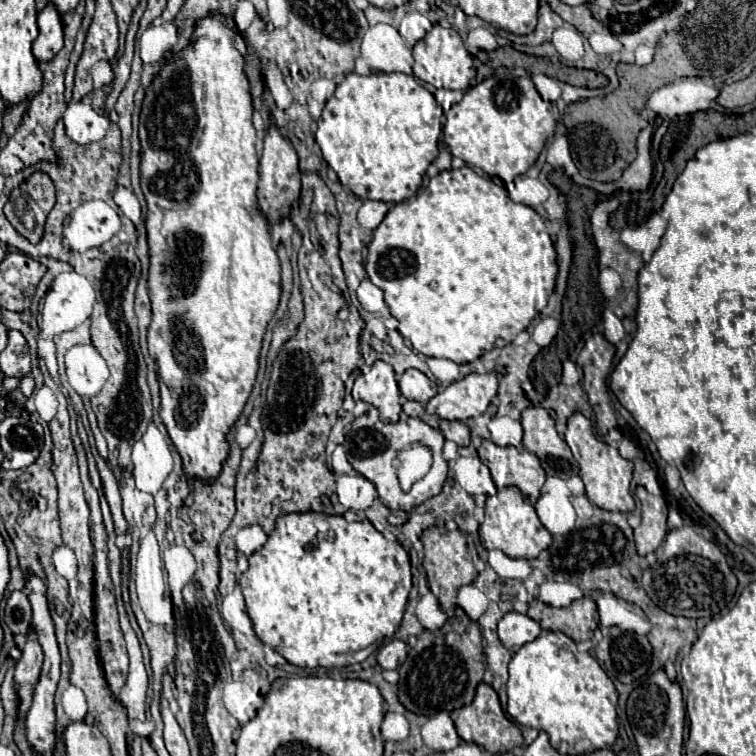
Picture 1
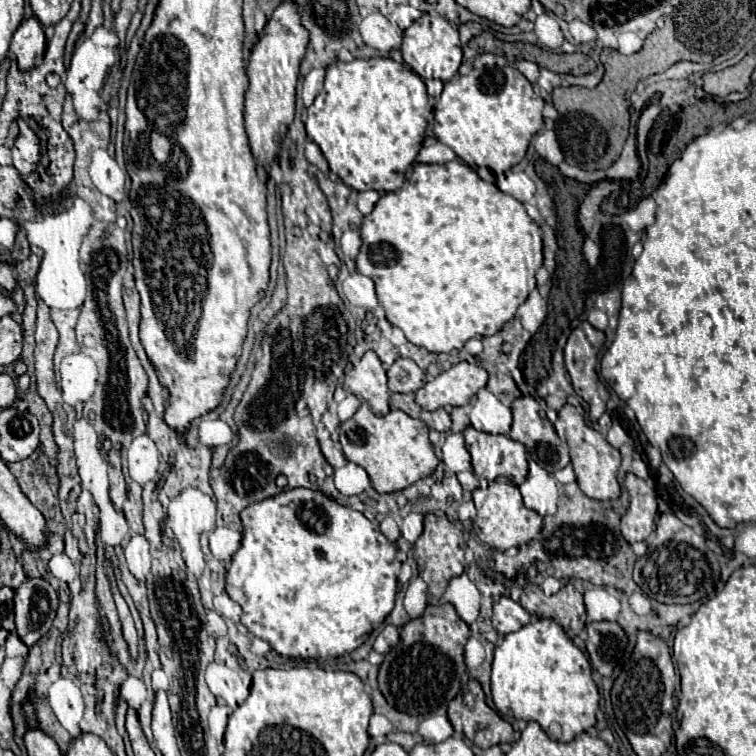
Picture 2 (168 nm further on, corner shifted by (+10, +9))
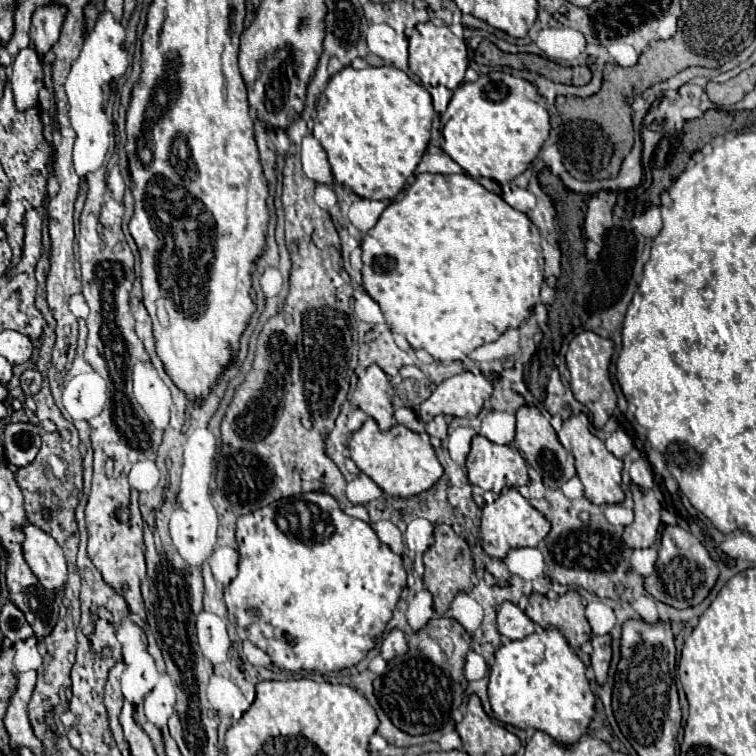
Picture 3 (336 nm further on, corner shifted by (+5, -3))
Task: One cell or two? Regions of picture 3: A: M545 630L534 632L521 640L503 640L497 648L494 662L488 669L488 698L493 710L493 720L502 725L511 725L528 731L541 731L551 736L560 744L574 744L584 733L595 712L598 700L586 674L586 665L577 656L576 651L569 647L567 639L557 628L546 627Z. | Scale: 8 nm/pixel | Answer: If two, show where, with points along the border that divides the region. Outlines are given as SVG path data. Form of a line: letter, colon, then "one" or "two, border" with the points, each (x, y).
A: one

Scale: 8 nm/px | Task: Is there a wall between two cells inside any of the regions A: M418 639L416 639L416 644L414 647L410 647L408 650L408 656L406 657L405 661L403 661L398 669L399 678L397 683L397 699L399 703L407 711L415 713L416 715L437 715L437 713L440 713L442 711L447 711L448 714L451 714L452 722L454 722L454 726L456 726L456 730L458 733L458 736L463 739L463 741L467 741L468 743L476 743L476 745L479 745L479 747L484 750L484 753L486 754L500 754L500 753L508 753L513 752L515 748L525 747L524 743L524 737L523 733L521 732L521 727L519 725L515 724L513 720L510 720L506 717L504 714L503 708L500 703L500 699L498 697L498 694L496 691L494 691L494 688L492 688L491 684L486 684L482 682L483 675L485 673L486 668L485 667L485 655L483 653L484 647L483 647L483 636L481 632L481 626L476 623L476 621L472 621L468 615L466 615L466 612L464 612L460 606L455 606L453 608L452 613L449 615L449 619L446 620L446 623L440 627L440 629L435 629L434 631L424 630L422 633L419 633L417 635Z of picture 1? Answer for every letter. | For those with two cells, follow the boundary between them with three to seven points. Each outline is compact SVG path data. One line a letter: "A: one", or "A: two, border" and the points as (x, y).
A: two, border (481, 682), (475, 688), (472, 700), (459, 708), (455, 708), (451, 713)

